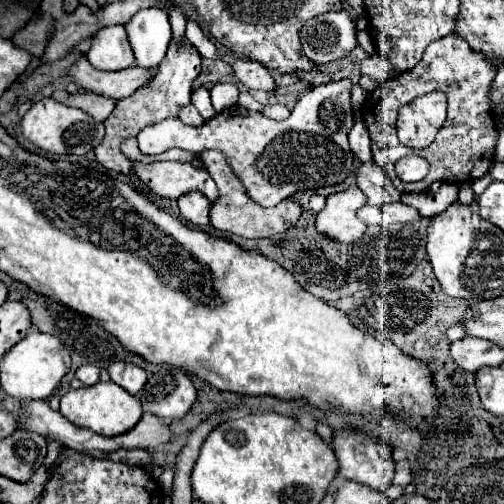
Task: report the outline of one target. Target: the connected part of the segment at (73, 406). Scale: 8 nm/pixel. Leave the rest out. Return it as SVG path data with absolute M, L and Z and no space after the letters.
M96 382L92 386L82 386L78 390L70 390L60 398L60 412L76 426L94 430L104 436L118 436L124 430L136 426L142 416L142 404L136 396L128 394L114 382Z

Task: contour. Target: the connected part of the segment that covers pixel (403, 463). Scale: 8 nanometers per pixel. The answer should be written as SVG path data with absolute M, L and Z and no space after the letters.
M400 460L400 462L396 462L394 484L398 484L398 486L408 486L410 482L412 482L412 476L410 476L410 464L408 464L408 460Z

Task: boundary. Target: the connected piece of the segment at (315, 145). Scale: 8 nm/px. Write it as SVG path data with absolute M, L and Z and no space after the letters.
M349 78L320 84L304 94L296 102L290 118L282 121L269 119L261 112L242 106L232 106L198 128L180 122L180 118L168 118L146 126L138 134L138 144L142 154L162 154L170 148L202 154L204 150L218 148L228 156L228 164L242 180L248 194L260 206L276 206L280 200L290 198L300 190L332 186L350 174L354 160L348 146L348 132L354 126L350 88Z

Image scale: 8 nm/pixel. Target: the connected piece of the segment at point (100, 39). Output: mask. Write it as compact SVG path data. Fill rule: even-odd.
M108 26L108 28L102 28L98 30L94 36L92 36L92 48L90 52L86 54L88 62L98 68L98 70L124 70L124 68L130 68L134 66L134 54L132 54L132 46L128 46L128 34L124 30L124 26Z

